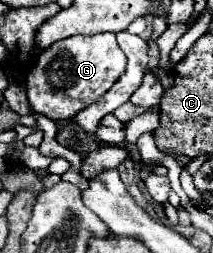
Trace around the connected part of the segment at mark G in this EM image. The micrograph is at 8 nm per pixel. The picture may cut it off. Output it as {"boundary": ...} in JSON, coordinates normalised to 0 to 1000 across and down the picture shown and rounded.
{"boundary":[[[498,126],[441,142],[329,142],[244,174],[150,253],[122,300],[131,395],[160,443],[235,474],[319,474],[507,364],[516,340],[573,300],[582,269],[592,221],[545,166],[545,134]]]}

